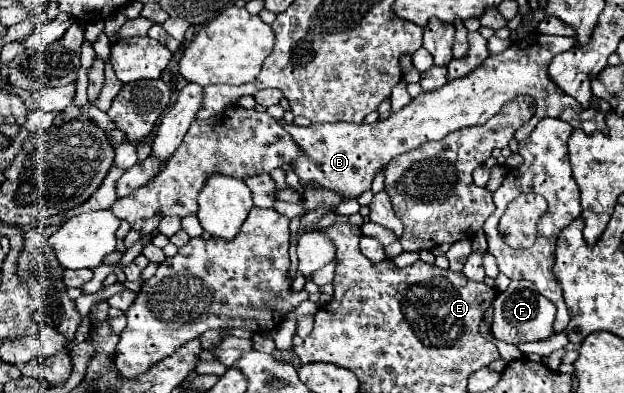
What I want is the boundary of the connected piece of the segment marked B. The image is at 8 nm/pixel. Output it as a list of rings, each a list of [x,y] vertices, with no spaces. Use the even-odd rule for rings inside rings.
[[[533,35],[525,37],[521,41],[515,41],[503,53],[489,55],[473,73],[465,75],[463,79],[453,79],[437,91],[429,91],[429,93],[423,91],[403,109],[371,125],[311,123],[309,127],[299,127],[295,123],[289,125],[285,119],[281,119],[279,123],[301,149],[301,157],[297,157],[297,161],[291,161],[293,171],[297,173],[299,183],[303,187],[329,189],[339,193],[343,199],[357,199],[361,193],[371,189],[371,181],[375,179],[375,173],[381,171],[393,157],[407,153],[427,141],[439,141],[451,131],[487,123],[509,99],[515,99],[517,95],[533,95],[537,105],[541,107],[541,117],[533,117],[531,121],[527,121],[523,127],[517,129],[515,133],[517,141],[523,141],[525,137],[529,137],[537,121],[545,117],[557,117],[575,129],[583,129],[585,133],[593,133],[595,129],[605,131],[607,103],[603,111],[581,109],[581,105],[573,97],[559,91],[547,75],[547,65],[551,63],[551,59],[557,53],[569,51],[573,45],[575,45],[573,37],[541,35],[541,43]]]

